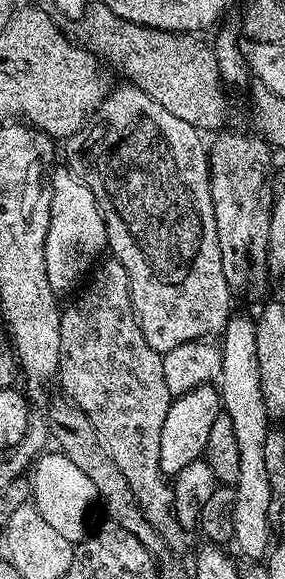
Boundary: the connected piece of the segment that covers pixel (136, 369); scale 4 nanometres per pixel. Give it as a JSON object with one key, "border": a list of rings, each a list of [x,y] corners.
{"border":[[[115,260],[108,261],[102,261],[88,275],[87,281],[80,287],[81,295],[69,307],[61,310],[59,368],[55,378],[56,381],[61,381],[61,390],[65,393],[62,395],[85,413],[103,448],[107,448],[107,456],[111,456],[111,460],[115,460],[119,467],[119,472],[127,476],[133,501],[143,516],[147,516],[151,528],[155,528],[157,535],[169,545],[174,555],[181,556],[189,546],[190,535],[175,516],[173,487],[170,479],[162,475],[159,464],[159,436],[163,433],[163,420],[167,420],[171,401],[167,384],[163,384],[163,360],[156,350],[150,348],[147,340],[143,340],[137,317],[133,314],[129,281],[123,264]]]}

